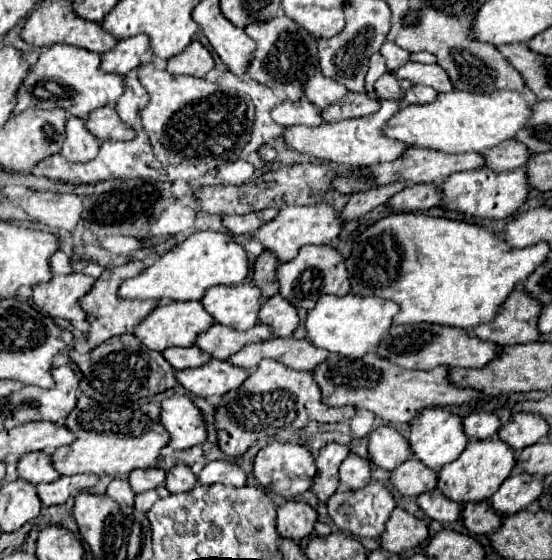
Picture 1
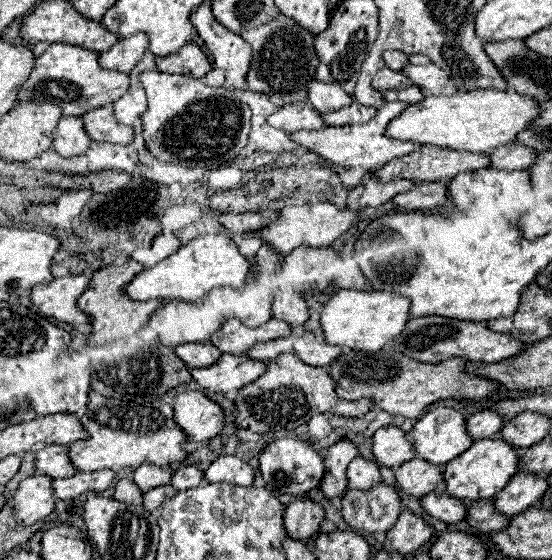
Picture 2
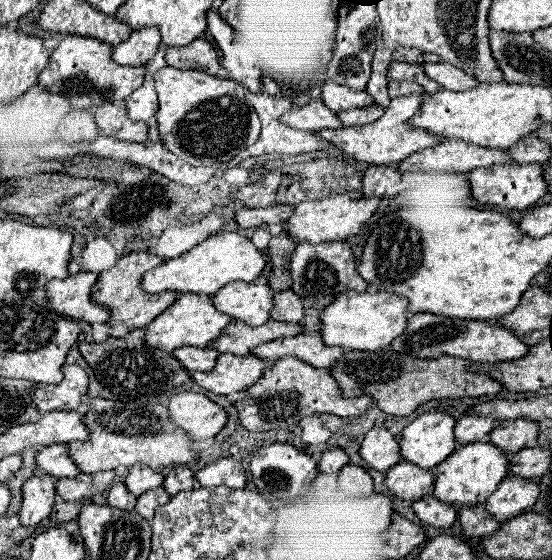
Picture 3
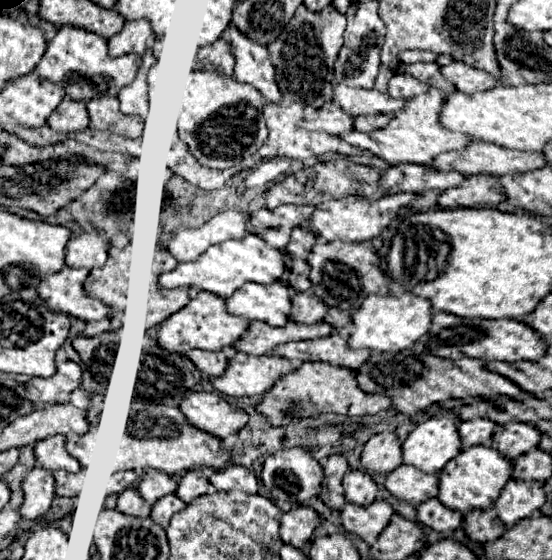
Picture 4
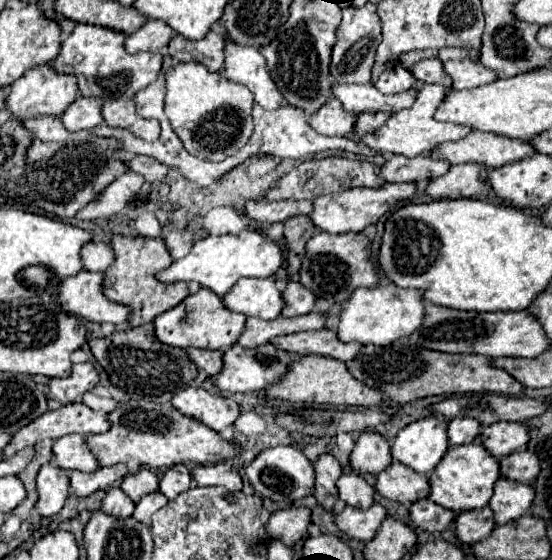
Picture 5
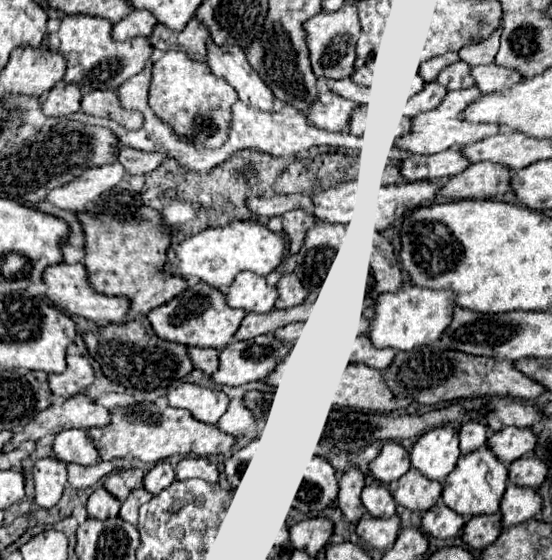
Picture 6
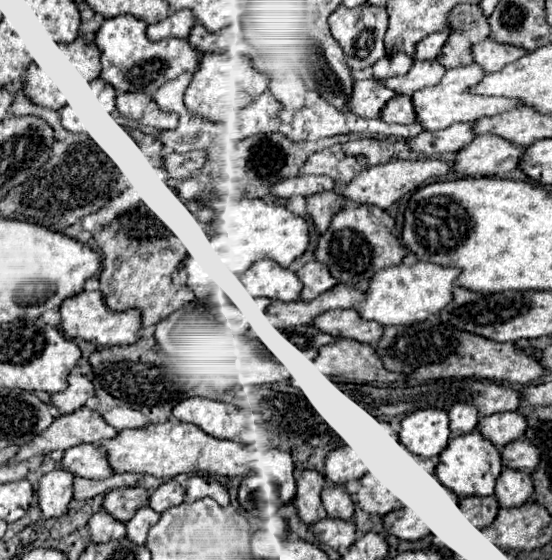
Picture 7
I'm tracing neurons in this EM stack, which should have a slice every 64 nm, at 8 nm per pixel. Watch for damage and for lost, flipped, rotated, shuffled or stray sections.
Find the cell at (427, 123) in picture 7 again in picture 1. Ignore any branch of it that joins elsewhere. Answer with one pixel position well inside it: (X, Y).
(359, 142)

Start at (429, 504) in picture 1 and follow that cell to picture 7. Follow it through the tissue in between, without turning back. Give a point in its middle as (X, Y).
(409, 523)

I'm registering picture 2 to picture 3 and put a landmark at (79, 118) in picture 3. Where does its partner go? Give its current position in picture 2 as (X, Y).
(72, 121)

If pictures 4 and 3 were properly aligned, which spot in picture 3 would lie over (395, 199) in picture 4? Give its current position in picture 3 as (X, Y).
(380, 195)

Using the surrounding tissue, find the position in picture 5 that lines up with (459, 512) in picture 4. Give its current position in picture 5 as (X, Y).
(453, 510)

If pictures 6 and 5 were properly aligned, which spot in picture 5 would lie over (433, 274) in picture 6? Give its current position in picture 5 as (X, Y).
(419, 269)

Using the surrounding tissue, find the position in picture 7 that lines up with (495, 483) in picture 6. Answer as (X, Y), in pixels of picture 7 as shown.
(491, 464)

